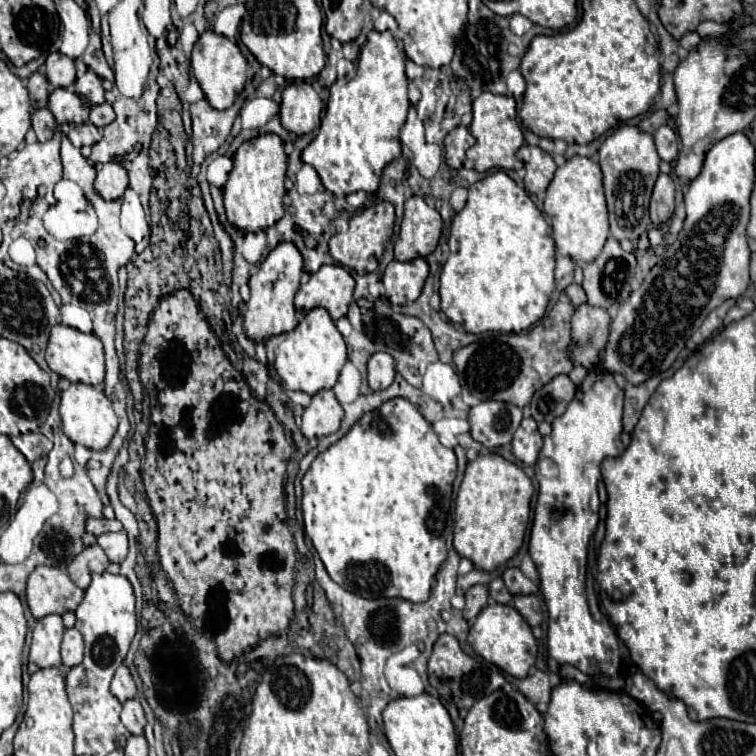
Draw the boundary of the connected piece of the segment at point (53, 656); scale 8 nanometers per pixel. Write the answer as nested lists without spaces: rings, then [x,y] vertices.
[[[51,613],[51,615],[39,619],[33,629],[29,661],[33,661],[37,667],[61,665],[59,645],[61,645],[63,631],[65,631],[65,627],[63,627],[61,615]]]

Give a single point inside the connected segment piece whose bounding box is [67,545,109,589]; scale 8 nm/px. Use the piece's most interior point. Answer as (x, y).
(92, 559)

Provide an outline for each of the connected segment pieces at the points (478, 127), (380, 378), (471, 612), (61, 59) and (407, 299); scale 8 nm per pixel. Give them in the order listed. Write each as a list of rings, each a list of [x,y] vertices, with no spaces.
[[[481,93],[473,101],[473,123],[471,123],[471,133],[477,139],[477,143],[467,151],[467,159],[473,161],[477,171],[487,171],[487,169],[521,169],[523,163],[517,159],[517,151],[523,145],[525,137],[523,131],[517,123],[517,109],[515,109],[515,99],[507,95],[493,95],[493,93]]]
[[[375,353],[367,363],[367,383],[373,391],[387,389],[395,379],[395,361],[387,353]]]
[[[473,585],[471,589],[467,589],[465,593],[465,609],[463,609],[463,617],[465,619],[473,619],[479,615],[479,611],[489,603],[489,593],[485,585]]]
[[[51,53],[45,61],[45,69],[53,87],[71,87],[75,83],[75,65],[63,53]]]
[[[423,257],[405,263],[393,259],[383,273],[385,297],[393,305],[407,305],[415,301],[423,289],[427,275],[429,275],[429,265]]]

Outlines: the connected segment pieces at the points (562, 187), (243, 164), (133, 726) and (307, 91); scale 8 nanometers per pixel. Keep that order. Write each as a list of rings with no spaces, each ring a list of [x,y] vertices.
[[[573,157],[557,169],[547,195],[543,211],[553,227],[553,241],[559,255],[571,257],[575,263],[591,263],[603,249],[609,237],[607,205],[603,195],[603,175],[595,161],[587,157]]]
[[[263,133],[245,141],[233,155],[233,171],[223,187],[229,223],[241,231],[259,231],[277,223],[283,217],[285,171],[287,155],[281,137],[275,137],[275,133]]]
[[[137,697],[129,699],[127,703],[123,703],[121,721],[129,729],[129,733],[143,735],[143,729],[147,725],[147,719],[145,719],[145,711],[143,711],[143,707],[141,707],[141,703],[139,703]]]
[[[295,81],[283,89],[281,125],[297,135],[311,133],[321,119],[323,101],[319,93],[305,81]]]

